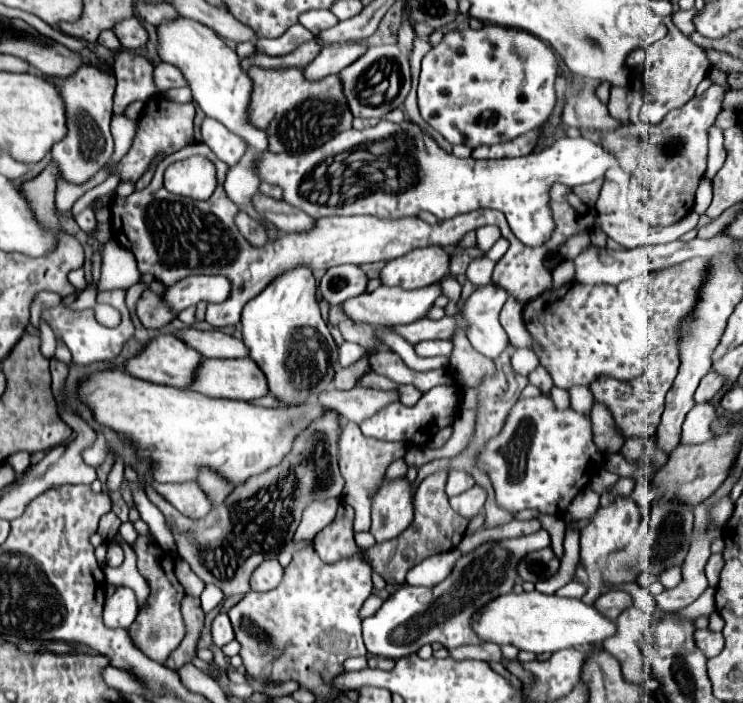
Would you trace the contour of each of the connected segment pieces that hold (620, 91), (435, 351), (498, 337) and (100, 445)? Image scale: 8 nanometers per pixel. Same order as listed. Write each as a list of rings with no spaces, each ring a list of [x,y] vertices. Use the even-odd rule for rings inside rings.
[[[611,87],[609,103],[611,115],[621,123],[629,123],[629,89],[627,87]]]
[[[421,341],[415,345],[419,357],[435,357],[435,355],[449,355],[453,351],[451,341]]]
[[[487,285],[475,289],[461,311],[467,321],[467,337],[471,345],[489,359],[499,357],[509,345],[507,333],[499,323],[499,313],[505,301],[505,289],[499,289],[499,285]]]
[[[97,435],[97,441],[93,447],[89,447],[87,451],[83,451],[83,459],[91,465],[91,467],[97,467],[103,463],[103,459],[107,457],[109,449],[107,449],[107,443],[103,439],[103,435]]]

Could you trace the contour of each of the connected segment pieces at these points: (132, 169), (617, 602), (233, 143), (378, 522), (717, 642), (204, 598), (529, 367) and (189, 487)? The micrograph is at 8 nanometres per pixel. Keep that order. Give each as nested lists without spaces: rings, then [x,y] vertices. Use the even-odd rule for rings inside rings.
[[[163,93],[153,95],[149,101],[145,101],[145,107],[141,111],[137,133],[133,137],[131,149],[123,155],[119,163],[111,167],[111,175],[117,175],[119,179],[141,179],[141,175],[151,167],[151,163],[161,155],[167,157],[187,145],[193,143],[193,117],[195,107],[193,103],[173,103]]]
[[[607,591],[607,593],[603,593],[595,603],[593,603],[593,607],[603,615],[603,617],[607,617],[607,619],[611,619],[611,621],[617,621],[617,617],[629,607],[629,605],[633,605],[633,597],[629,595],[629,593],[625,593],[625,591]]]
[[[205,117],[203,127],[201,127],[201,135],[203,135],[203,143],[207,143],[213,149],[213,153],[221,161],[225,161],[229,167],[237,165],[239,159],[247,151],[247,143],[215,119]]]
[[[383,477],[379,489],[371,495],[371,529],[377,543],[397,537],[413,521],[413,487],[407,477]]]
[[[701,629],[695,631],[695,645],[703,651],[703,655],[707,657],[715,657],[723,651],[723,635],[721,633],[713,633],[709,629]]]
[[[205,585],[203,593],[201,593],[201,607],[203,607],[203,611],[209,613],[221,601],[223,601],[223,591],[219,587],[215,587],[215,585]]]
[[[515,349],[511,355],[511,365],[513,365],[515,373],[527,377],[531,371],[535,371],[539,367],[539,359],[535,357],[535,353],[531,349]]]
[[[153,481],[153,489],[167,499],[177,511],[191,519],[205,517],[211,511],[211,503],[205,493],[195,483],[157,483]]]

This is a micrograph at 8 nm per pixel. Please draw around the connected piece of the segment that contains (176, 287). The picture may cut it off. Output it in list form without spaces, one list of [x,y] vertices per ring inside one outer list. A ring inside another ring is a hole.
[[[191,275],[185,277],[171,287],[163,285],[161,301],[179,315],[183,309],[197,305],[199,301],[205,303],[219,303],[229,297],[231,283],[223,275]]]

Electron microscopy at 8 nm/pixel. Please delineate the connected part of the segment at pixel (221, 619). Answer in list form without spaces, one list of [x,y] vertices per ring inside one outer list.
[[[221,611],[221,613],[213,619],[211,633],[213,633],[213,643],[215,643],[217,647],[223,647],[223,645],[227,645],[229,641],[235,639],[235,635],[233,635],[233,627],[231,627],[231,621],[229,621],[229,617],[227,617],[225,611]]]

